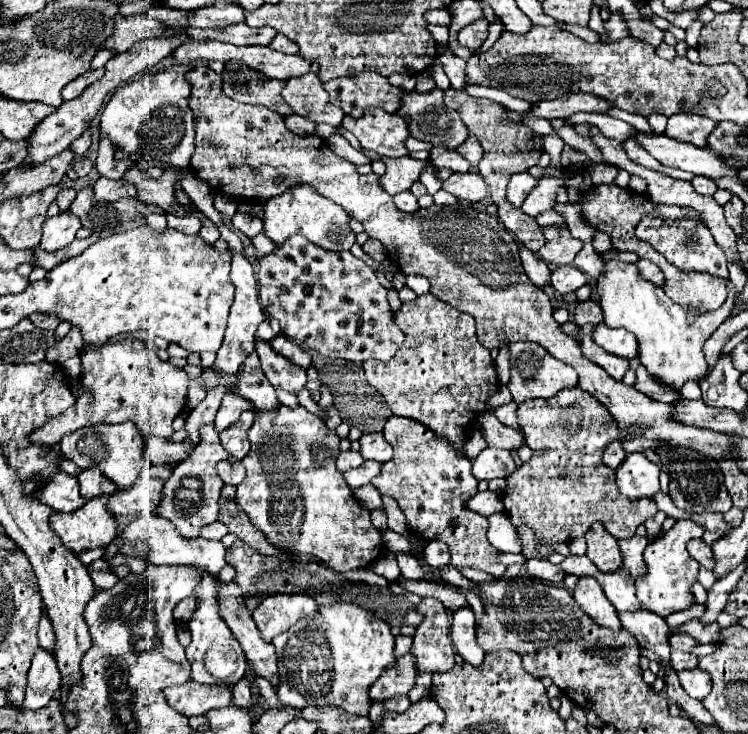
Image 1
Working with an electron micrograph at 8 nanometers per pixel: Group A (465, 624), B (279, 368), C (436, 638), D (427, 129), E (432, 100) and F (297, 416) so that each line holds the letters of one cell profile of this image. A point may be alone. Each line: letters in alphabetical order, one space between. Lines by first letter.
A
B
C
D E
F

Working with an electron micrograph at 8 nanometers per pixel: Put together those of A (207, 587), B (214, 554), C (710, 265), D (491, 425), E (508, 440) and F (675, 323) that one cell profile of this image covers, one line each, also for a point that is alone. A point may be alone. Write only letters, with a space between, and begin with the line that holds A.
A
B
C
D E
F

